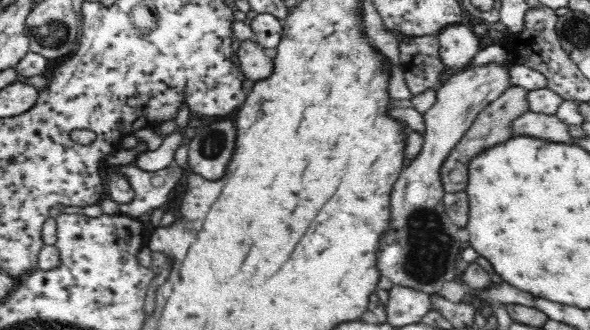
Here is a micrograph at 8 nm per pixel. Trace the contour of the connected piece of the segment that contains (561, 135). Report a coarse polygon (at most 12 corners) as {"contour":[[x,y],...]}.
{"contour":[[530,111],[513,120],[515,136],[570,143],[570,124]]}

